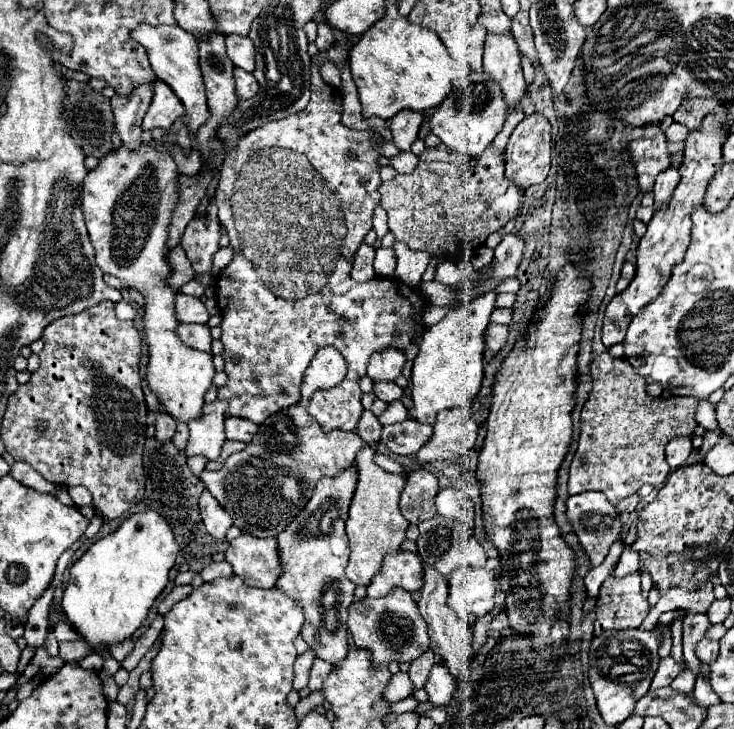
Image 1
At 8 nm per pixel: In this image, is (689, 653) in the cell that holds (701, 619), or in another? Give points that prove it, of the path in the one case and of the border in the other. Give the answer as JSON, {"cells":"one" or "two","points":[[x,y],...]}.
{"cells":"one","points":[[701,626],[688,652]]}

